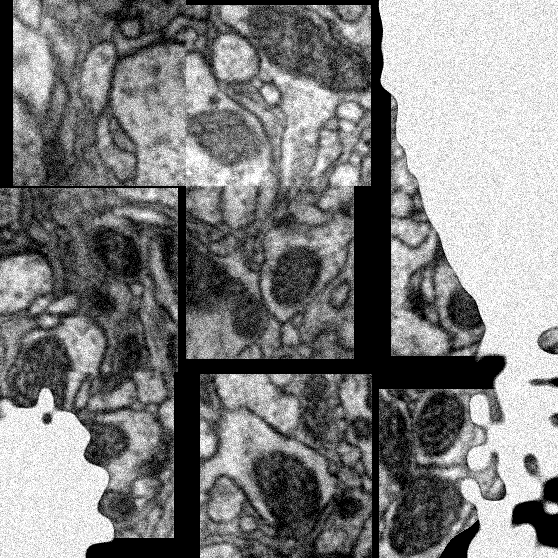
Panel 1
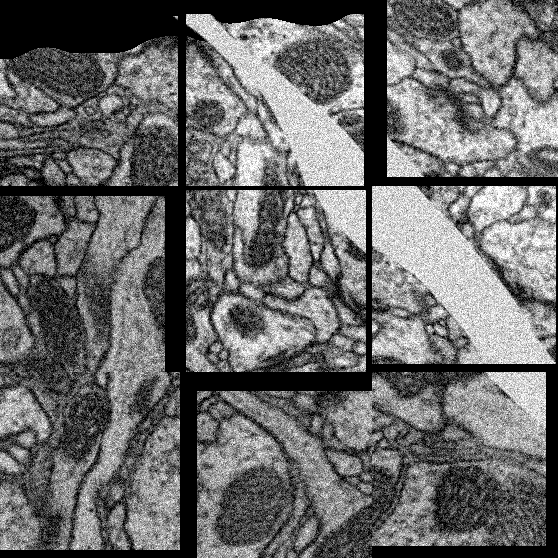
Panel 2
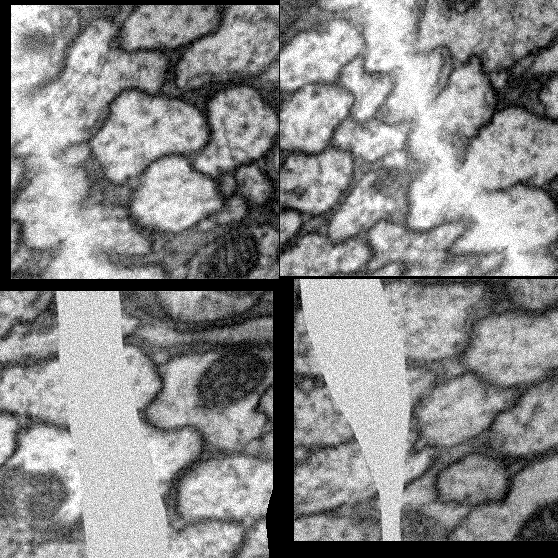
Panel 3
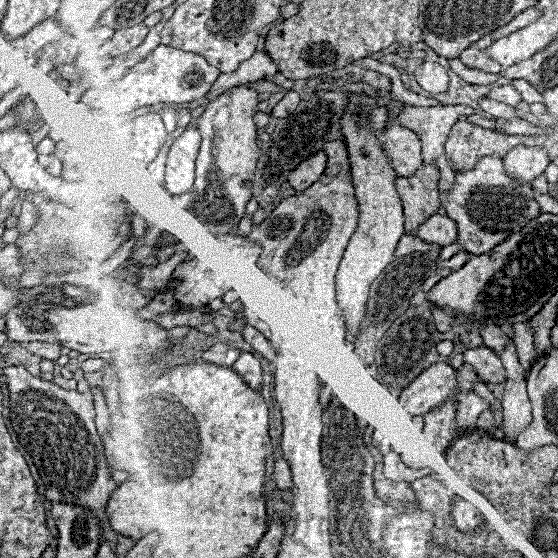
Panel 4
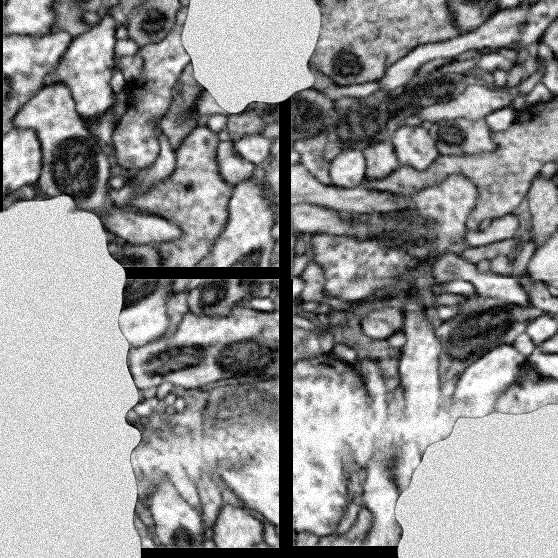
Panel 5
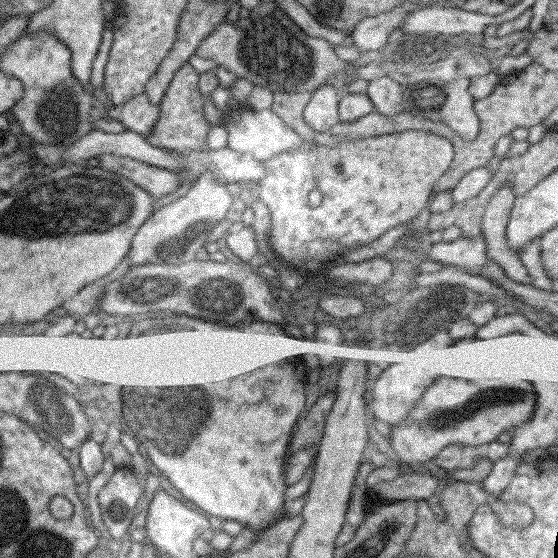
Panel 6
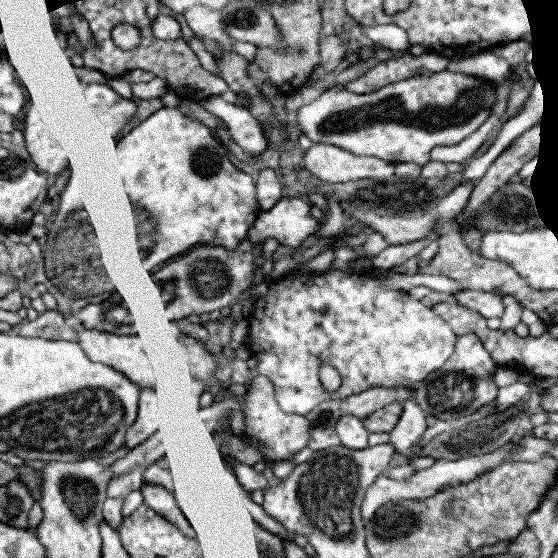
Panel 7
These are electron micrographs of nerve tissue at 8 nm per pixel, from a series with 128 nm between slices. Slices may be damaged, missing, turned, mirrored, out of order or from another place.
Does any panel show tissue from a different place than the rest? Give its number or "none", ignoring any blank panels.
3

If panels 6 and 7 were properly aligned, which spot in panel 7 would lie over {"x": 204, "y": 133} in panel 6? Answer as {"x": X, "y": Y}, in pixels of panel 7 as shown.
{"x": 241, "y": 434}

